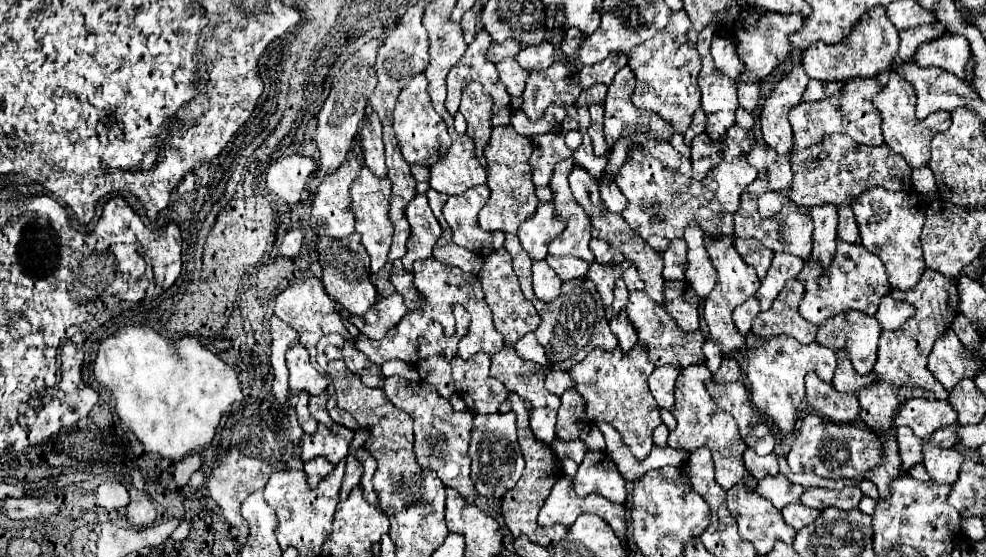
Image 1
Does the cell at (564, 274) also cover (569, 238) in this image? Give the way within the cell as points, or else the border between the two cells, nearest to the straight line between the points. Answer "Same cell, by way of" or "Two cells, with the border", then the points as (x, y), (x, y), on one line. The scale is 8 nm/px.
Two cells, with the border (548, 255), (556, 257), (574, 256), (577, 258), (581, 258), (581, 260), (585, 260), (585, 262), (588, 262), (590, 265)

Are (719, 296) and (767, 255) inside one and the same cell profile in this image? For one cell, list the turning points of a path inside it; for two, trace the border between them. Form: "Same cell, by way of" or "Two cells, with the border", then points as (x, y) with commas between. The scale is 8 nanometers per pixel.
Two cells, with the border (735, 239), (734, 245), (738, 253), (747, 264), (753, 266), (760, 279)

